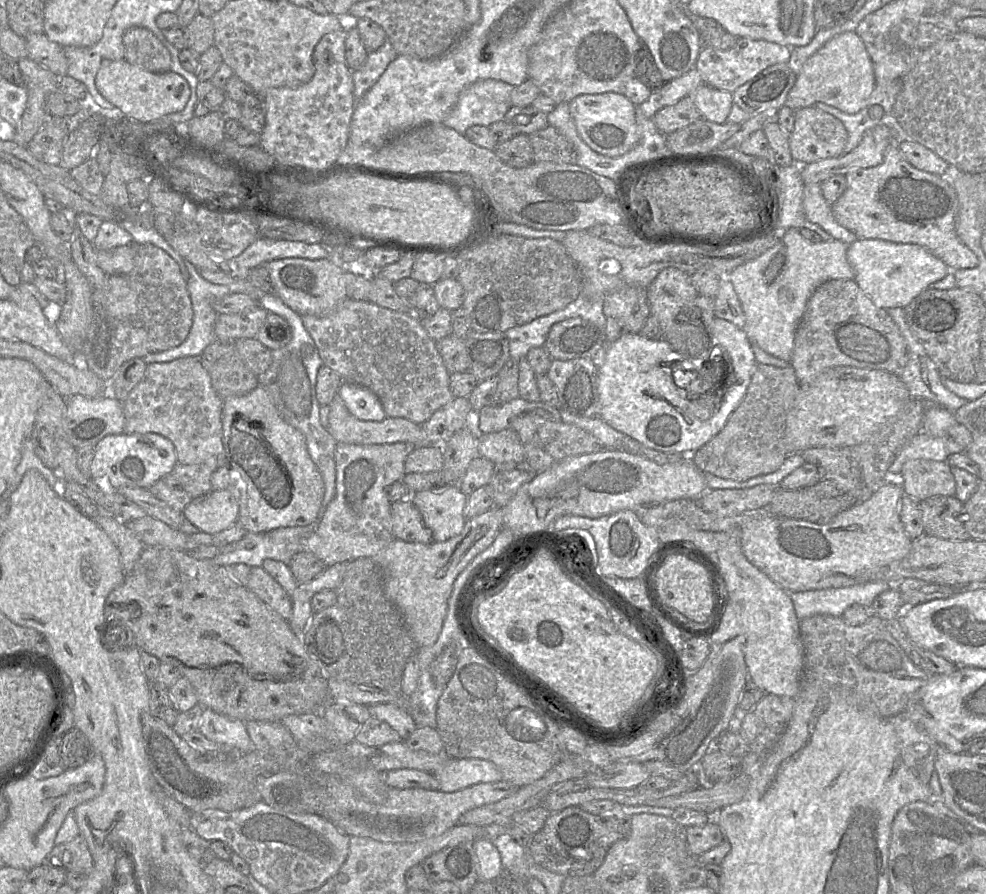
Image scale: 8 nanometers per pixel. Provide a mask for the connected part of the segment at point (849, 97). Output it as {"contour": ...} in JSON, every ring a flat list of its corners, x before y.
{"contour":[[853,31,840,33,804,63,784,106,793,110,823,102,847,114,856,114,865,107,876,86,873,65,862,39]]}

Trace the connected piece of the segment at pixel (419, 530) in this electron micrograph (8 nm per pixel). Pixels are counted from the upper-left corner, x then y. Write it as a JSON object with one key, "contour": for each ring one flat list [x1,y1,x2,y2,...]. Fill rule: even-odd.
{"contour":[[410,497,392,503,391,517,395,538,419,543,434,541,431,530]]}

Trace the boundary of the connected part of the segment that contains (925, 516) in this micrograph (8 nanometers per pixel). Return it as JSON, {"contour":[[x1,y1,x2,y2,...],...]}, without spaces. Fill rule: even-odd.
{"contour":[[934,496,919,502,924,534,964,541,970,539,963,523,964,504,955,496]]}

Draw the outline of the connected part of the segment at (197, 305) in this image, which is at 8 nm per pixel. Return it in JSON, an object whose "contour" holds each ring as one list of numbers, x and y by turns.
{"contour":[[183,258,184,264,189,272,187,279,187,289,192,302,193,321,187,338,178,346,167,349,166,351,147,354,143,357,146,364,155,362,170,362,177,358,195,356,200,357,203,350,217,340,214,326,218,313,214,309,214,303,232,293,228,285,214,284,204,279,198,272,198,269,189,261]]}

